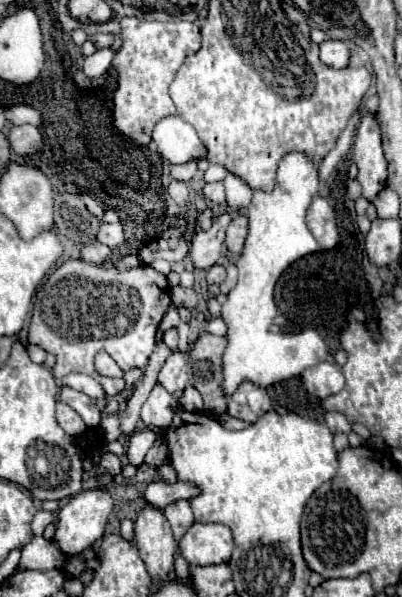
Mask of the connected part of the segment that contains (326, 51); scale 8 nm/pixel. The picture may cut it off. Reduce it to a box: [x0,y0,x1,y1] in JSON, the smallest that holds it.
[320,41,350,69]

